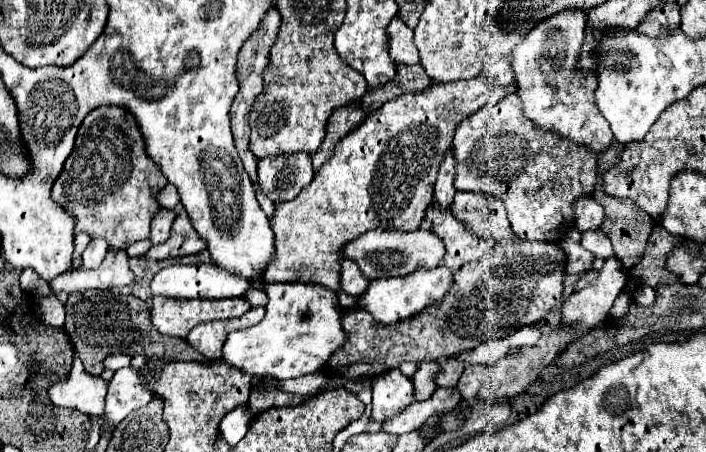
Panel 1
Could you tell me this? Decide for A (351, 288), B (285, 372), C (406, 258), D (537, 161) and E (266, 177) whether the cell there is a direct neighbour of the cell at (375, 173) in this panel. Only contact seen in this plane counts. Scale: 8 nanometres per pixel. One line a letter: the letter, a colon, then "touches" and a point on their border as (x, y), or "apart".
A: touches (340, 274)
B: touches (302, 282)
C: touches (377, 228)
D: touches (475, 112)
E: touches (299, 192)

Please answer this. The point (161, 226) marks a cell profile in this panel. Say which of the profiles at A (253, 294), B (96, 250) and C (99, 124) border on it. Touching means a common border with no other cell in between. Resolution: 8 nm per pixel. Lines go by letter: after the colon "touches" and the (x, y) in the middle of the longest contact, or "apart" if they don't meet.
A: apart
B: apart
C: touches (152, 221)

